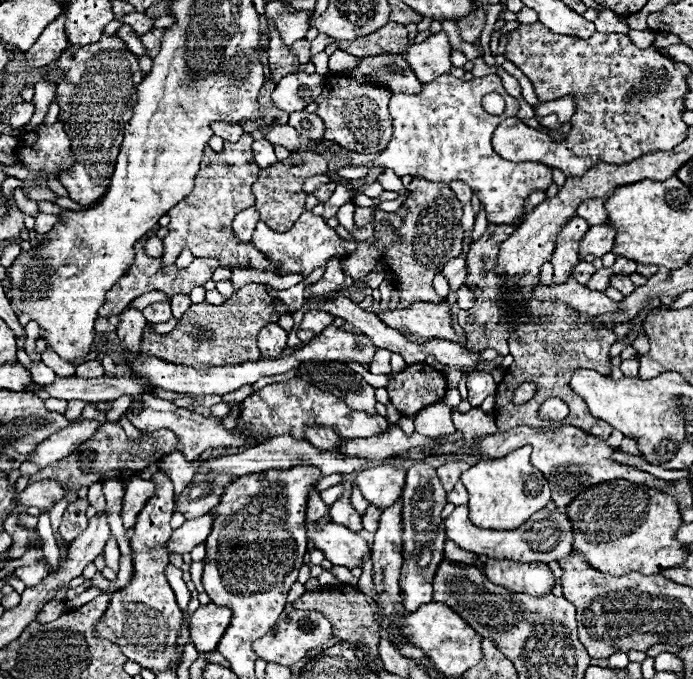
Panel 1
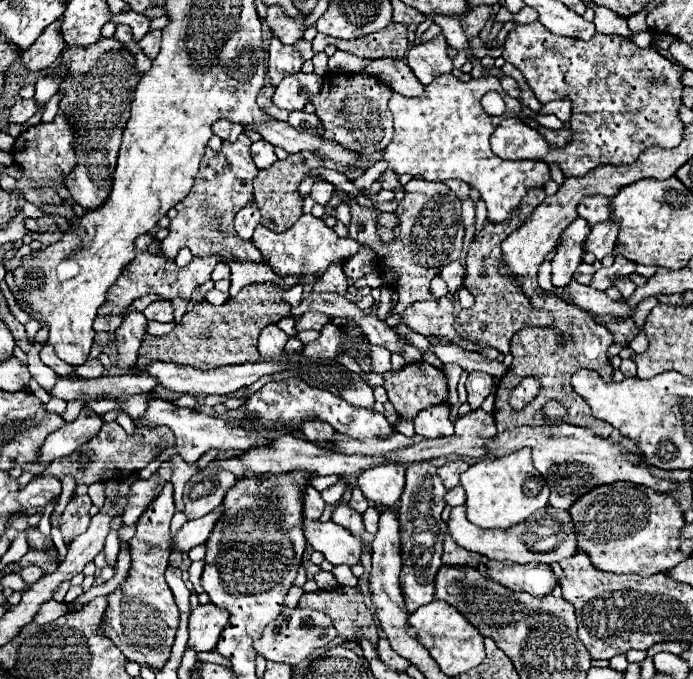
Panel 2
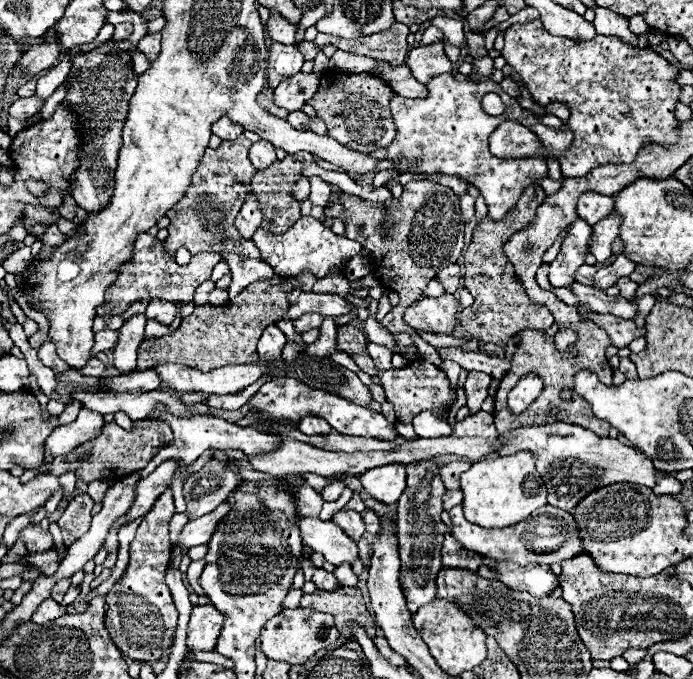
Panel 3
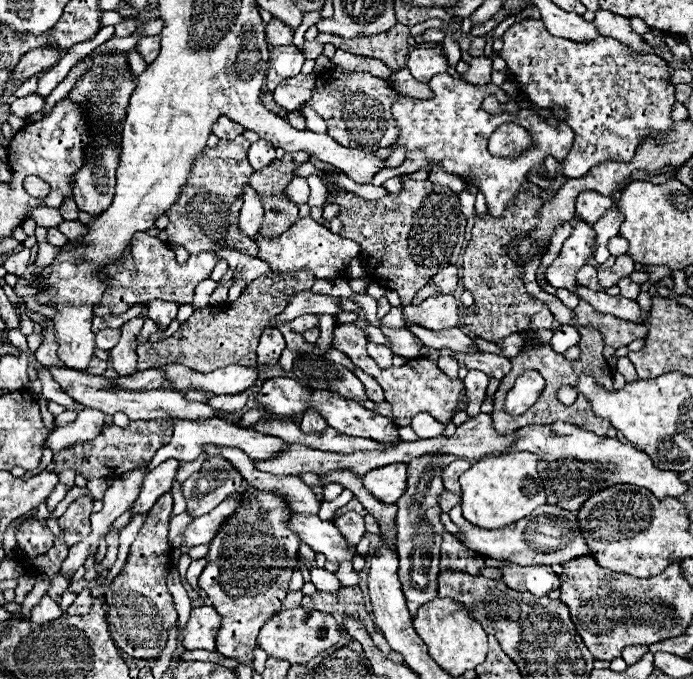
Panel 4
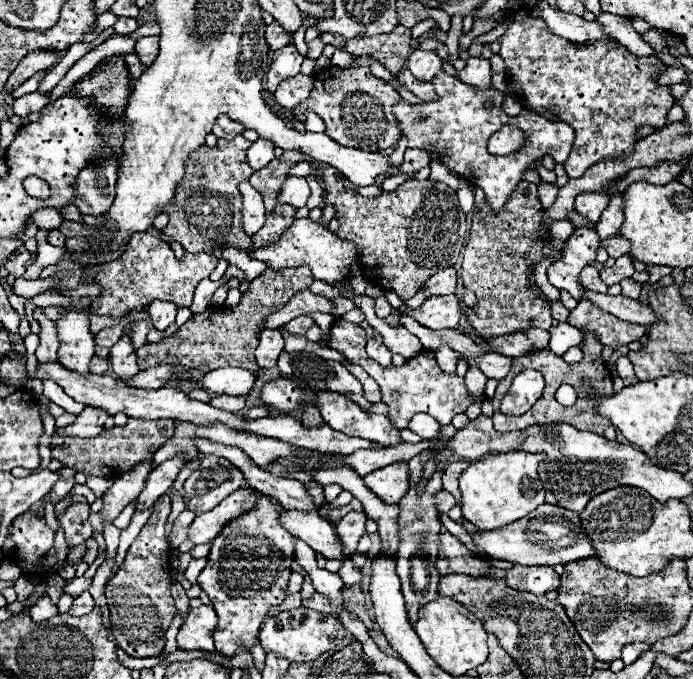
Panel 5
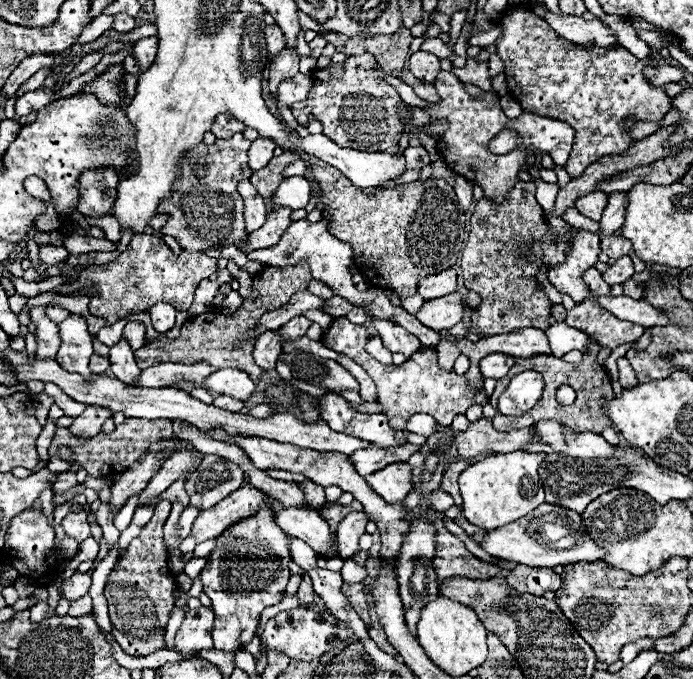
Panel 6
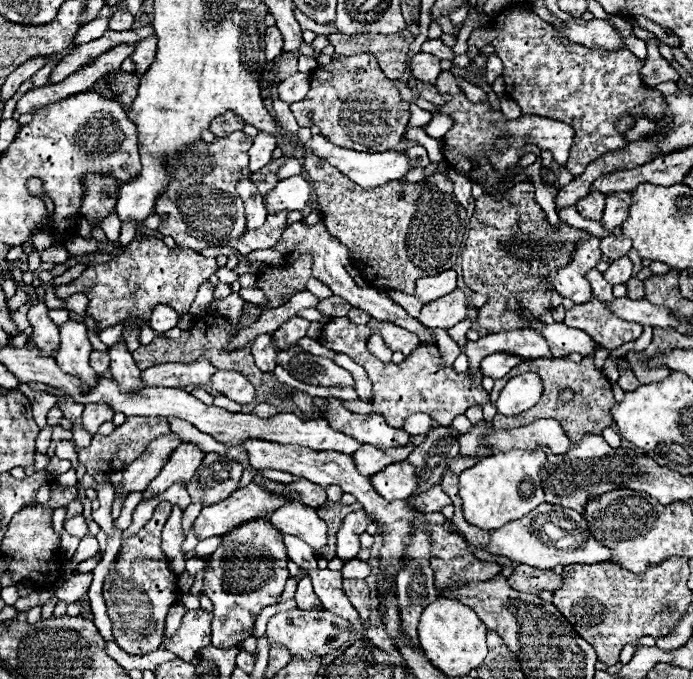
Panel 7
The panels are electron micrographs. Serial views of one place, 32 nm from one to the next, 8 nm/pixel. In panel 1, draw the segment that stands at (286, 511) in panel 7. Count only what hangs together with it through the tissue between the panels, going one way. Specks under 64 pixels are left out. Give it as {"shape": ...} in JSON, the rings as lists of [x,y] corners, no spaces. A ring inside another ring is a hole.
{"shape":[[[306,522],[306,530],[314,548],[322,550],[326,560],[330,560],[334,566],[356,568],[362,566],[362,558],[370,554],[366,540],[340,524],[328,522],[318,528],[316,522]]]}

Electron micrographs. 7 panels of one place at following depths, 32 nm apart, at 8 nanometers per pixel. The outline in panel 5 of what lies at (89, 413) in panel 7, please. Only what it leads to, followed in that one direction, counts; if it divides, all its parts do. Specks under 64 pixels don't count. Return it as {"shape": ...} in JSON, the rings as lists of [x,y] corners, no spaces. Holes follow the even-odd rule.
{"shape":[[[84,408],[82,414],[76,416],[74,424],[64,428],[64,436],[60,436],[60,434],[52,436],[52,446],[60,446],[64,438],[92,438],[92,436],[98,436],[102,432],[104,420],[108,416],[110,414],[102,410],[102,408]]]}

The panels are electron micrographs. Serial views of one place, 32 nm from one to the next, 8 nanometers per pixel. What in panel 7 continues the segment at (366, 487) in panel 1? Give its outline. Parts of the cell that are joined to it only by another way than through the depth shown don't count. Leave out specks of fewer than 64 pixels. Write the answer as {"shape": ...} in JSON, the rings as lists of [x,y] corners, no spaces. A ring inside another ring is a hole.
{"shape":[[[396,462],[372,476],[372,486],[386,500],[406,500],[416,492],[416,468],[408,462]]]}

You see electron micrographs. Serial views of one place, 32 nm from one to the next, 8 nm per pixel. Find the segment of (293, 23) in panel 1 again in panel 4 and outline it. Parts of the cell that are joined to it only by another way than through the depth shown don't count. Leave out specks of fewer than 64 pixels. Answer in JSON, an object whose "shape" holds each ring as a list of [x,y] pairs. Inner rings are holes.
{"shape":[[[272,18],[272,22],[266,26],[266,38],[272,48],[292,44],[292,34],[294,32],[288,26],[280,24],[280,20],[276,20],[276,18]]]}

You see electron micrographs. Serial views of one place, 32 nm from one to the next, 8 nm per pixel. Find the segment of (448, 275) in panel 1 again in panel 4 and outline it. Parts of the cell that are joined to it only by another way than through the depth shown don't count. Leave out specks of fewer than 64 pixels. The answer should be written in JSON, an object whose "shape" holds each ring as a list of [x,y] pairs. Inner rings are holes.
{"shape":[[[456,266],[444,268],[442,272],[434,274],[434,276],[428,280],[428,284],[438,286],[440,294],[452,294],[452,292],[456,290],[456,286],[458,286],[458,268],[456,268]]]}

